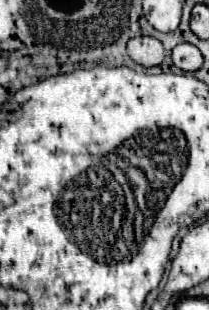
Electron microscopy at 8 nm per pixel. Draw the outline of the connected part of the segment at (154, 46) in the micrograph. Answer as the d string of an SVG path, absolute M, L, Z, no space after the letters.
M137 36L127 44L129 56L141 66L159 66L165 58L163 44L153 36Z

